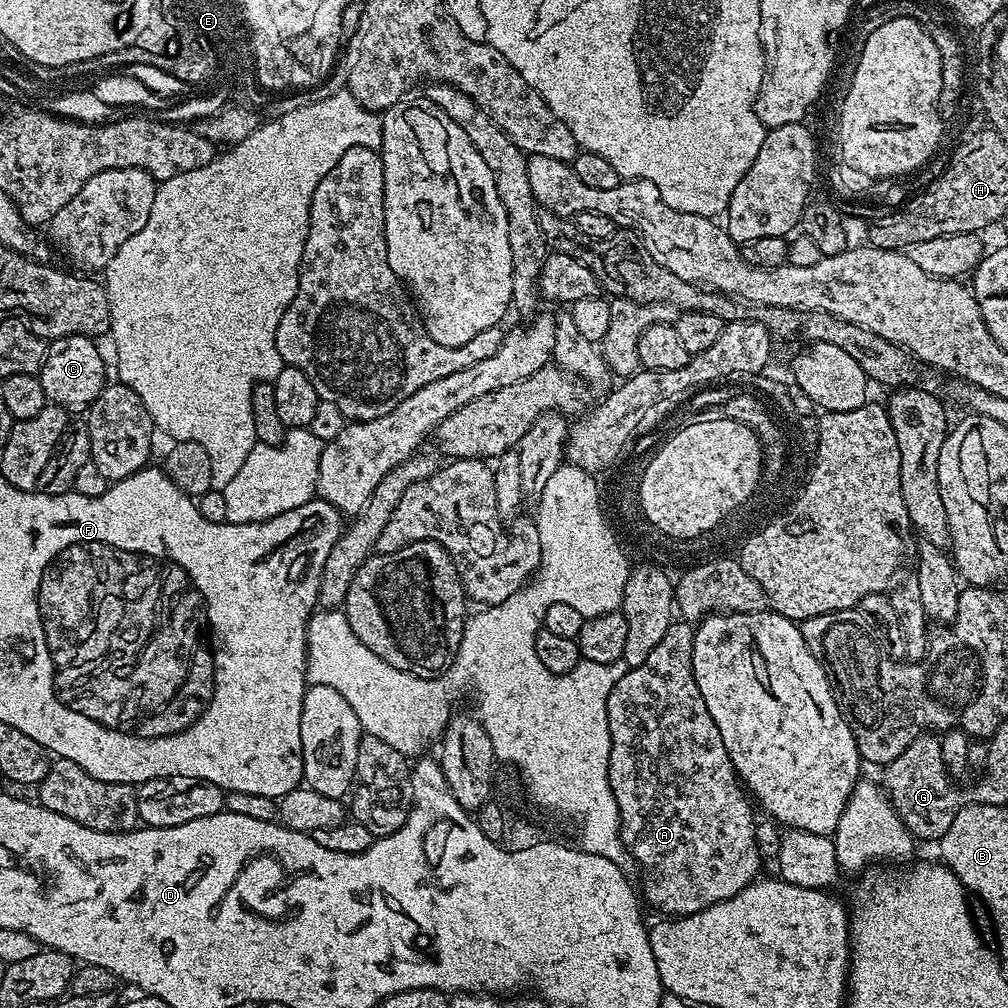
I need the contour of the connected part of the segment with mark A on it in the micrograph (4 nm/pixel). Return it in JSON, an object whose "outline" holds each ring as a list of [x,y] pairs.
{"outline":[[[673,622],[666,630],[666,634],[662,634],[662,642],[658,642],[658,646],[654,646],[654,650],[650,650],[646,662],[642,662],[642,666],[629,668],[626,674],[622,674],[622,678],[618,678],[618,682],[614,682],[614,690],[610,690],[610,698],[606,702],[606,718],[610,722],[610,742],[612,743],[608,777],[610,778],[610,790],[614,790],[614,802],[618,804],[620,841],[624,843],[624,847],[632,855],[638,868],[644,871],[643,903],[645,905],[648,903],[654,911],[660,912],[656,914],[664,918],[689,916],[695,912],[701,912],[703,908],[708,908],[712,904],[729,900],[734,895],[734,890],[761,875],[762,857],[760,847],[756,845],[758,820],[757,817],[752,817],[753,805],[738,783],[736,771],[730,762],[730,754],[726,754],[726,746],[722,742],[722,734],[718,734],[718,726],[714,726],[714,718],[710,718],[710,710],[706,710],[706,702],[698,690],[698,682],[694,682],[692,655],[694,654],[695,633],[695,627],[691,623]]]}

